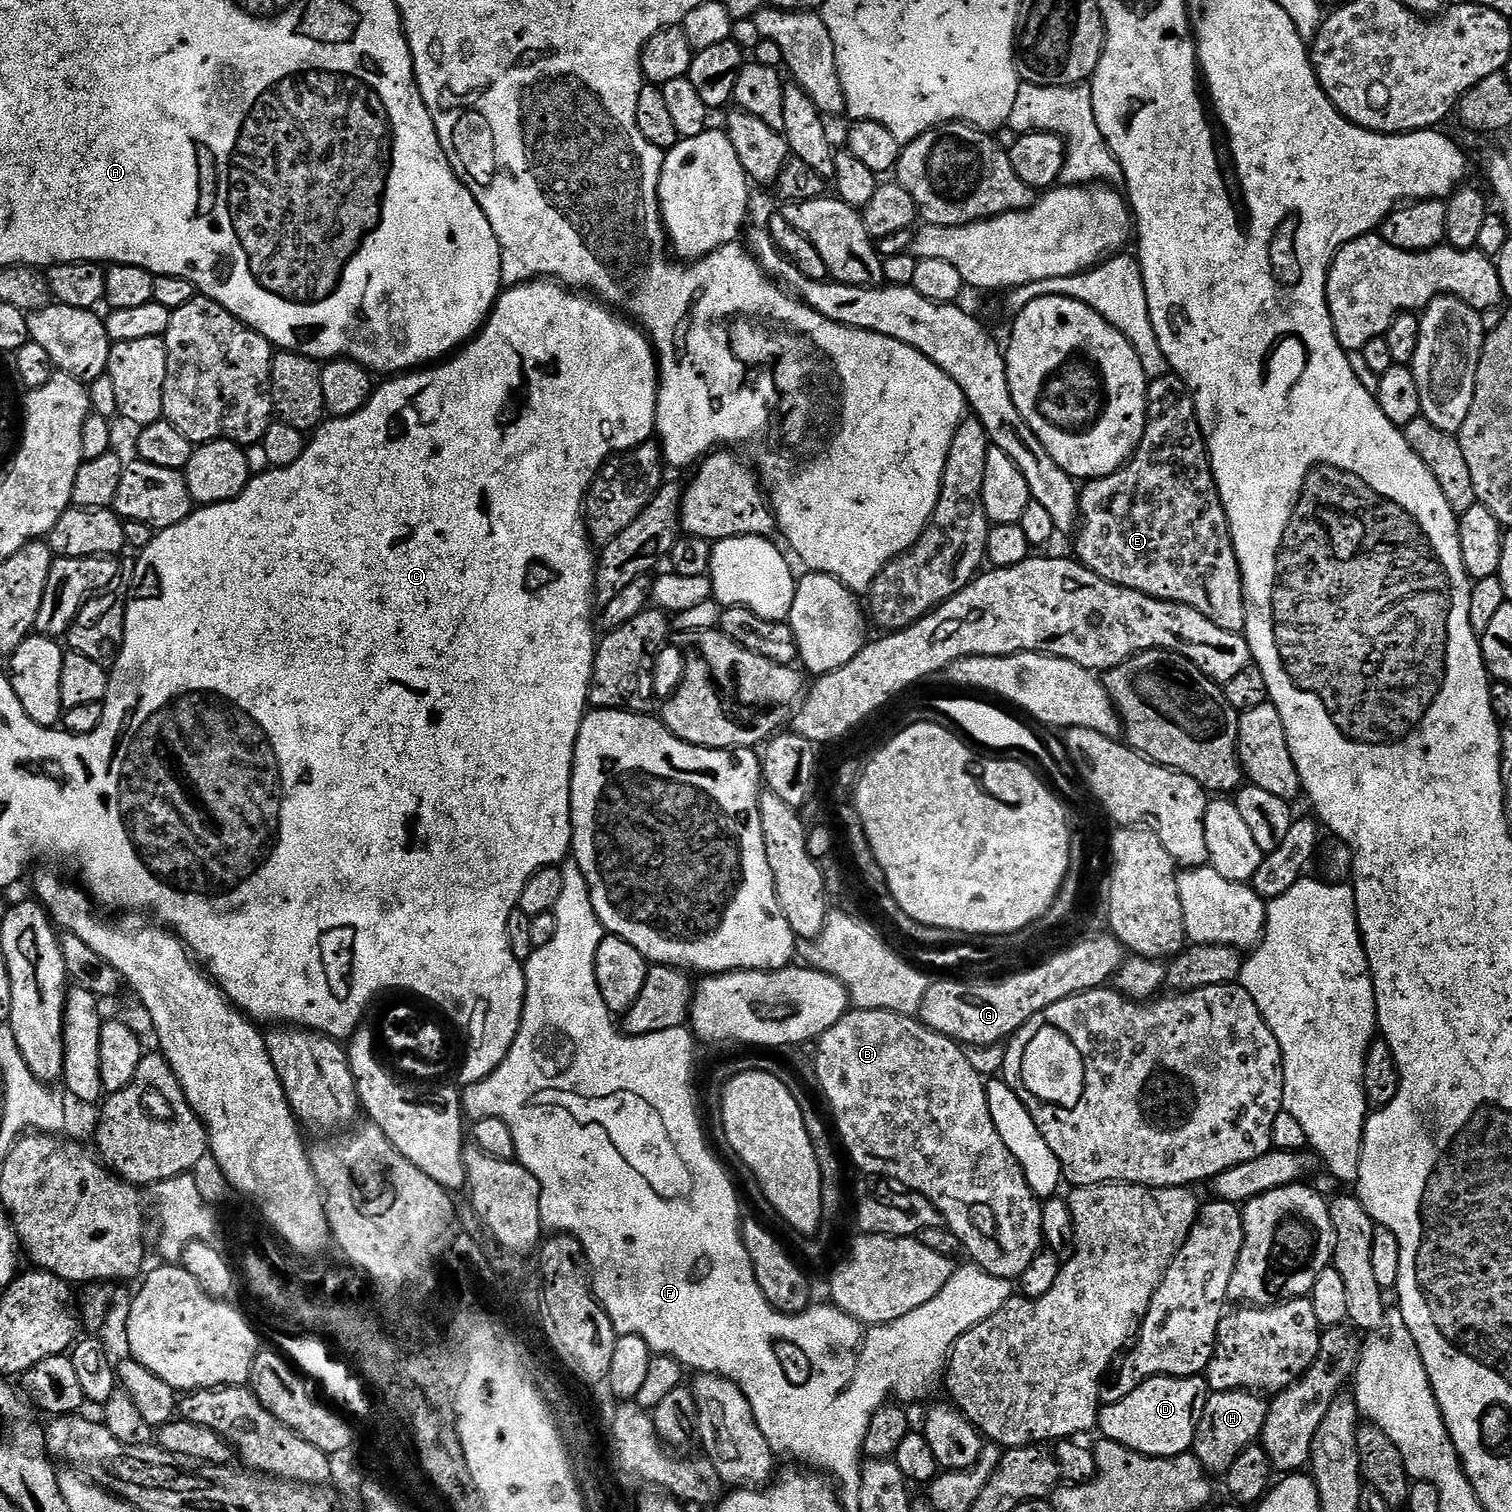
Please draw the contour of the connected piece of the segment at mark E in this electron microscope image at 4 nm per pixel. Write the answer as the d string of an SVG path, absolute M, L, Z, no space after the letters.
M1175 374L1160 376L1148 385L1148 417L1140 444L1128 463L1123 464L1116 472L1109 476L1099 476L1096 480L1087 481L1079 489L1079 515L1078 531L1076 536L1076 552L1080 563L1085 564L1095 576L1100 576L1106 582L1117 584L1130 590L1138 590L1142 594L1152 596L1156 600L1169 600L1175 604L1185 604L1198 614L1210 618L1222 630L1227 632L1243 633L1246 622L1246 610L1244 609L1244 578L1240 575L1240 567L1236 558L1236 551L1232 545L1232 531L1226 518L1226 510L1220 501L1220 495L1216 489L1216 479L1212 476L1212 464L1208 460L1208 445L1204 442L1204 435L1200 429L1200 423L1196 417L1196 407L1192 401L1192 395L1188 387L1182 383L1180 377Z

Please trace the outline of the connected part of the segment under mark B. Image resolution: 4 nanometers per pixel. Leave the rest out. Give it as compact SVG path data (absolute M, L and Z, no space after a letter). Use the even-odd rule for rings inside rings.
M856 1008L845 1012L841 1020L834 1022L834 1026L830 1026L830 1030L826 1030L818 1038L814 1067L816 1067L816 1080L820 1083L820 1088L824 1091L829 1106L832 1107L833 1118L836 1119L837 1129L835 1128L835 1131L838 1133L839 1143L840 1140L844 1143L849 1158L864 1171L864 1174L872 1178L883 1178L888 1182L897 1180L898 1183L905 1184L905 1186L900 1186L927 1198L932 1207L936 1209L939 1219L941 1221L944 1219L948 1223L947 1231L959 1238L961 1249L972 1255L971 1263L975 1267L981 1268L983 1272L988 1272L990 1275L998 1277L999 1280L1011 1281L1014 1274L1026 1270L1026 1266L1030 1266L1030 1262L1034 1262L1034 1258L1042 1250L1044 1244L1041 1201L1030 1190L1020 1167L1016 1165L1016 1160L1010 1154L1010 1150L1006 1150L1006 1142L1002 1142L1002 1134L998 1134L998 1130L990 1118L988 1089L985 1081L976 1073L974 1066L970 1066L968 1052L961 1045L937 1032L929 1031L924 1024L920 1023L919 1019L911 1016L899 1016L896 1012Z

